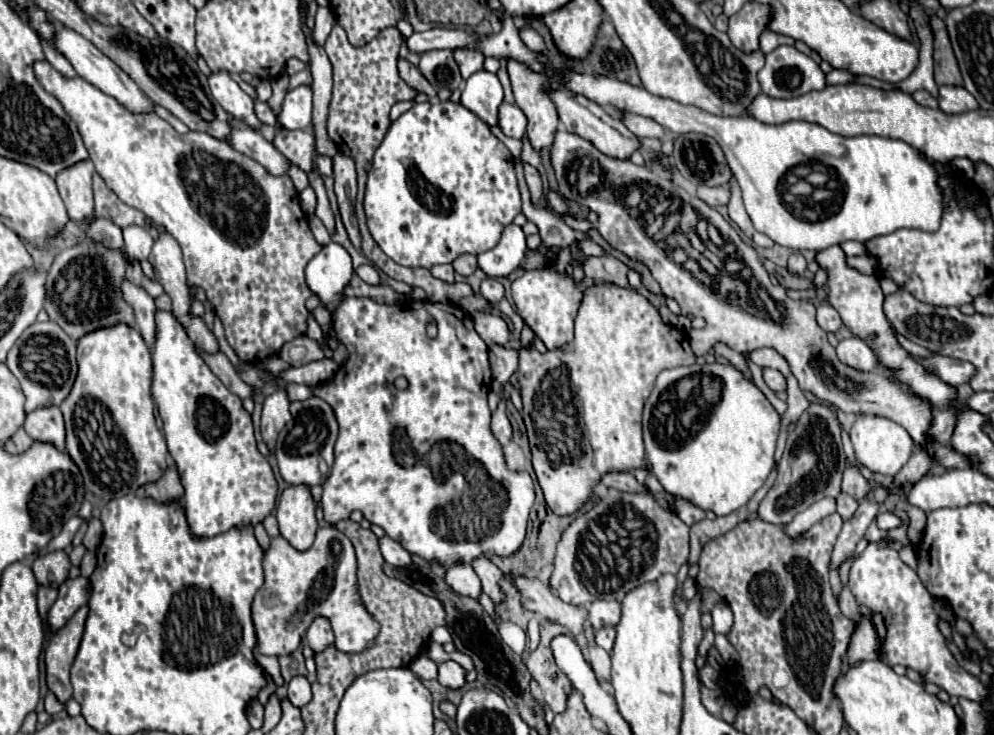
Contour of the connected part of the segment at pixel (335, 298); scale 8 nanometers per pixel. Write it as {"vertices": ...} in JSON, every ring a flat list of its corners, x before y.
{"vertices":[[339,243,325,245,307,265,305,279,311,289,333,315,343,301,343,289,351,281,353,267,349,253]]}

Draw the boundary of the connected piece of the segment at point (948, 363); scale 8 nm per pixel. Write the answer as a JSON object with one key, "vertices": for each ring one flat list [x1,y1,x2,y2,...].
{"vertices":[[933,355,929,359,917,359,917,361,923,363,927,369,931,369,933,373,937,373,949,385,967,383,975,375,975,365,969,361,961,361,961,359]]}

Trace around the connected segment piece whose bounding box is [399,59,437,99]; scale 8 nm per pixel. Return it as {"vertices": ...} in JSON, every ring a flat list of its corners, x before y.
{"vertices":[[399,59,399,75,401,75,401,79,403,79,411,89,415,89,415,91,419,91,419,93,425,93,429,99,437,97,437,91,431,87,431,83,421,75,421,71,419,71,415,65]]}

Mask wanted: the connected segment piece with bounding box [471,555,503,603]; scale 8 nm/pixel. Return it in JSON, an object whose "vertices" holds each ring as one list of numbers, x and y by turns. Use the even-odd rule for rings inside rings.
{"vertices":[[479,555,477,559,473,559,471,565,473,565,475,573,477,573,479,579,481,579,483,591,485,591,495,603,501,603,501,601,503,601,503,595,501,595,501,591,499,591,499,587,497,587,497,583,501,581,501,569,499,569,495,563,491,563,485,555]]}

